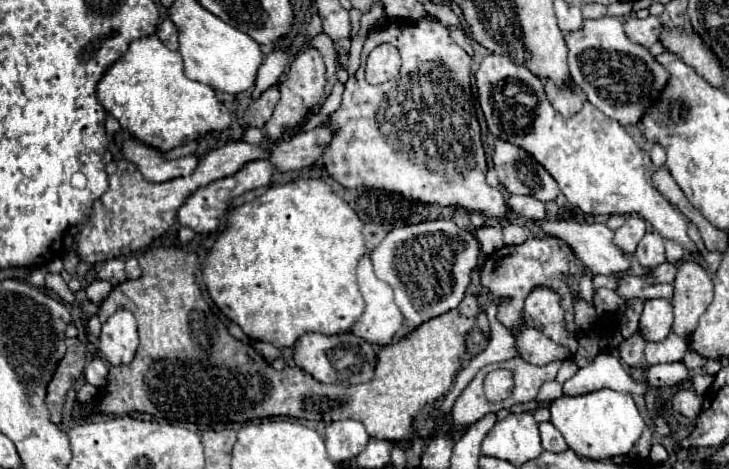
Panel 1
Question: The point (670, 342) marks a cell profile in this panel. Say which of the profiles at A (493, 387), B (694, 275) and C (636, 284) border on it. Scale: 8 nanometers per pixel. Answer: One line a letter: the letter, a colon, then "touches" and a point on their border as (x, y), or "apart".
A: apart
B: touches (680, 336)
C: apart

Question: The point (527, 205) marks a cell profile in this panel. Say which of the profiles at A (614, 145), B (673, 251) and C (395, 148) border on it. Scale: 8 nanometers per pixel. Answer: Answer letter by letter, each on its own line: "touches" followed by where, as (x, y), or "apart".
A: apart
B: apart
C: touches (508, 204)

